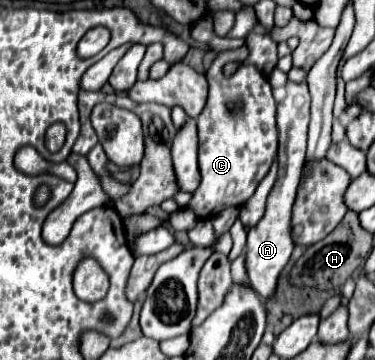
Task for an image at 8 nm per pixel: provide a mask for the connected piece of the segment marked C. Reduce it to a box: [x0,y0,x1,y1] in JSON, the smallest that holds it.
[189,44,277,218]

